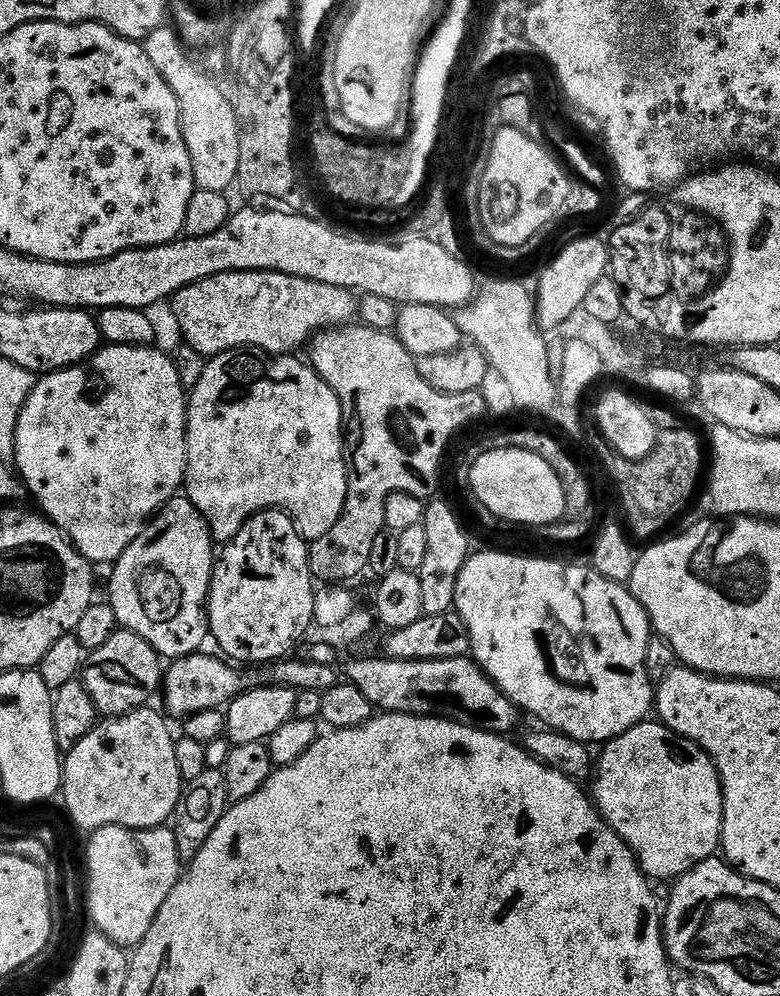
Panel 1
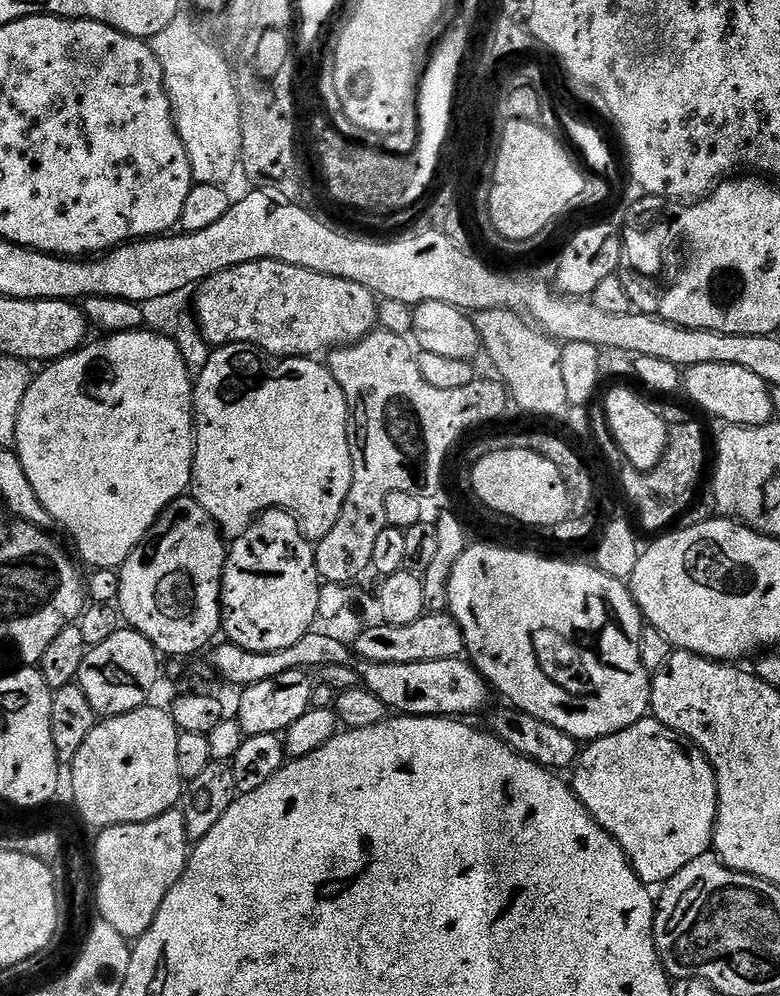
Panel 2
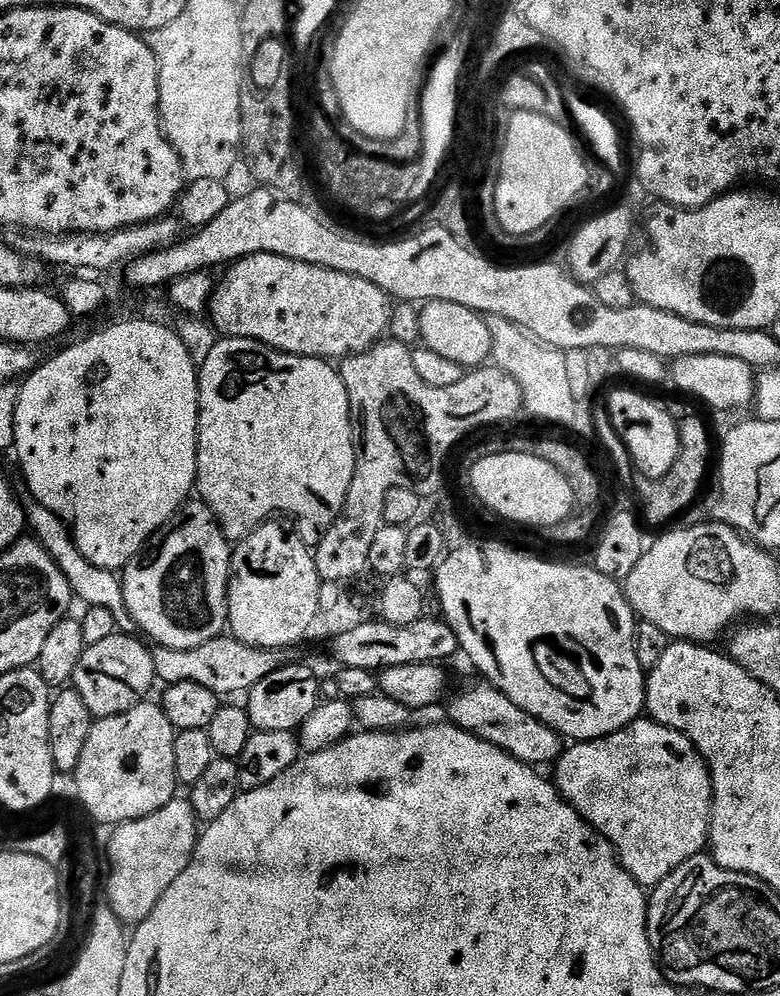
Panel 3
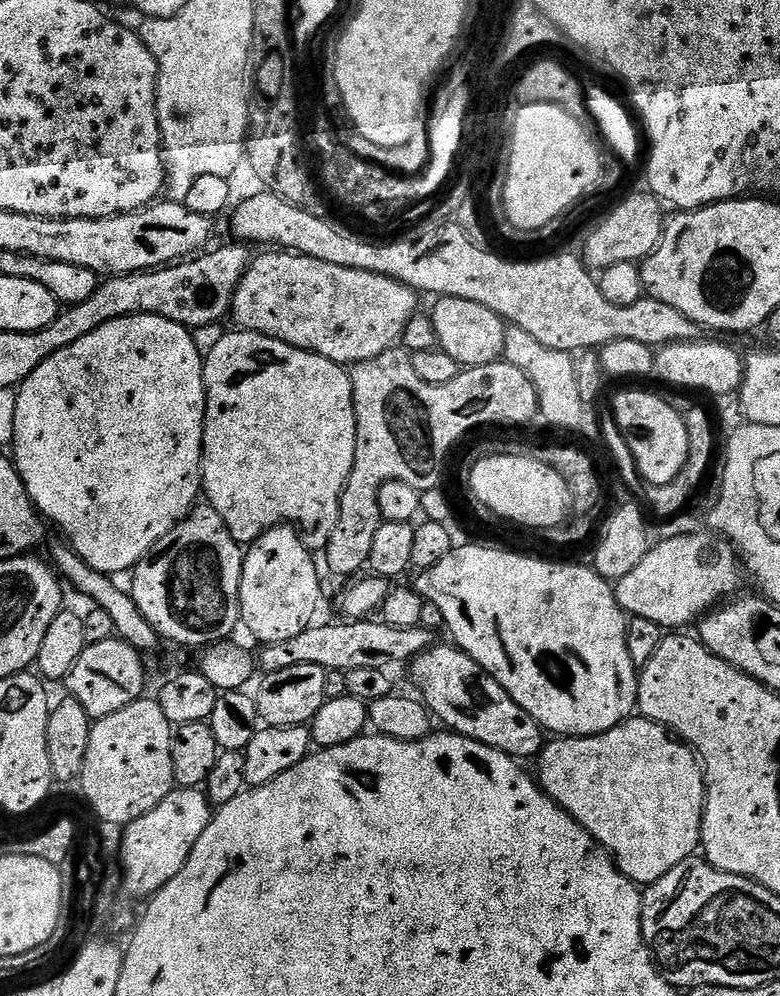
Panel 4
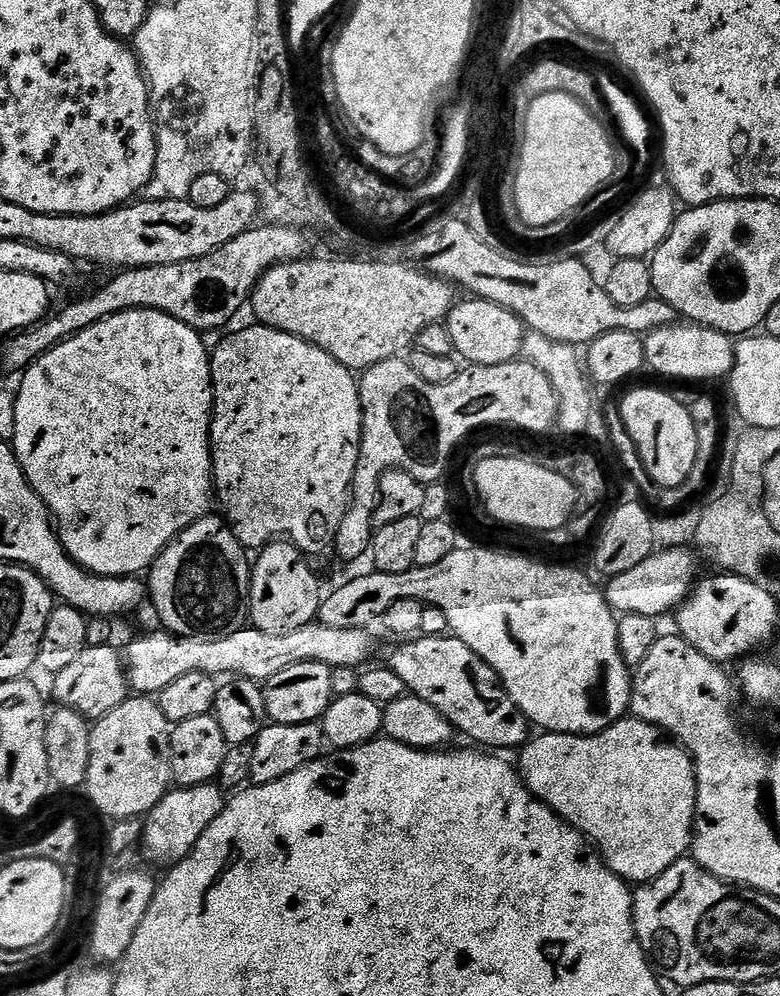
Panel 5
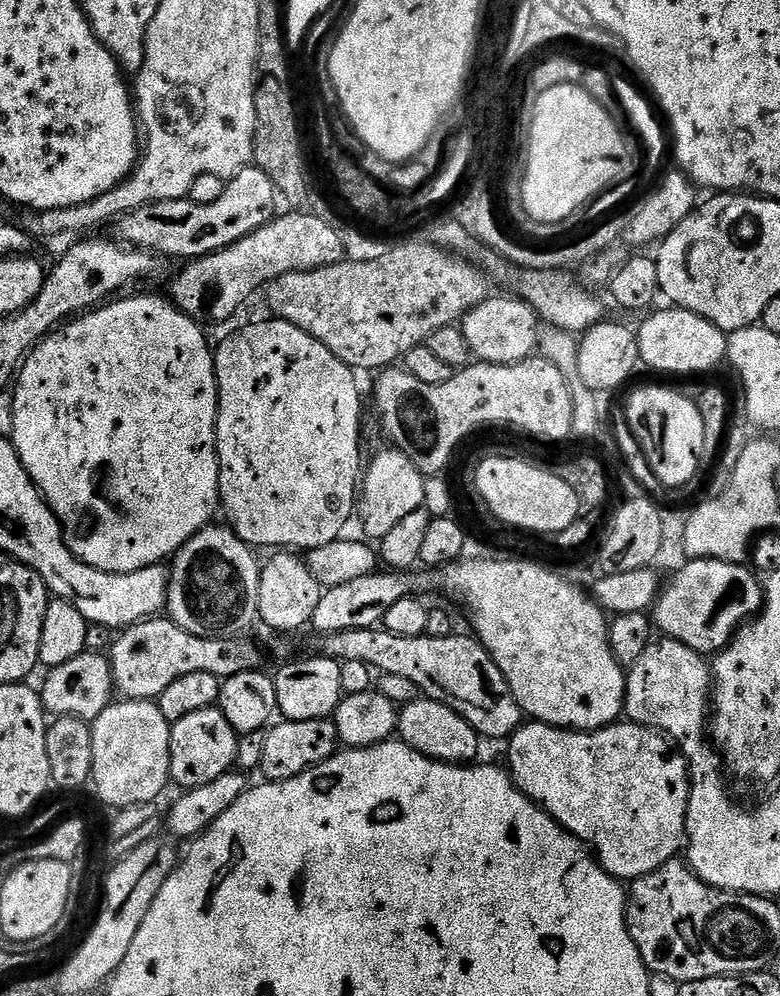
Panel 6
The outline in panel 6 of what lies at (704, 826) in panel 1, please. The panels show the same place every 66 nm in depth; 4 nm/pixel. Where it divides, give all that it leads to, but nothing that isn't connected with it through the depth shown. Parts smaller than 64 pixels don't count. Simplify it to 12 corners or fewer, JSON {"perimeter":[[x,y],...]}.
{"perimeter":[[524,722],[517,790],[631,882],[686,844],[669,737]]}

